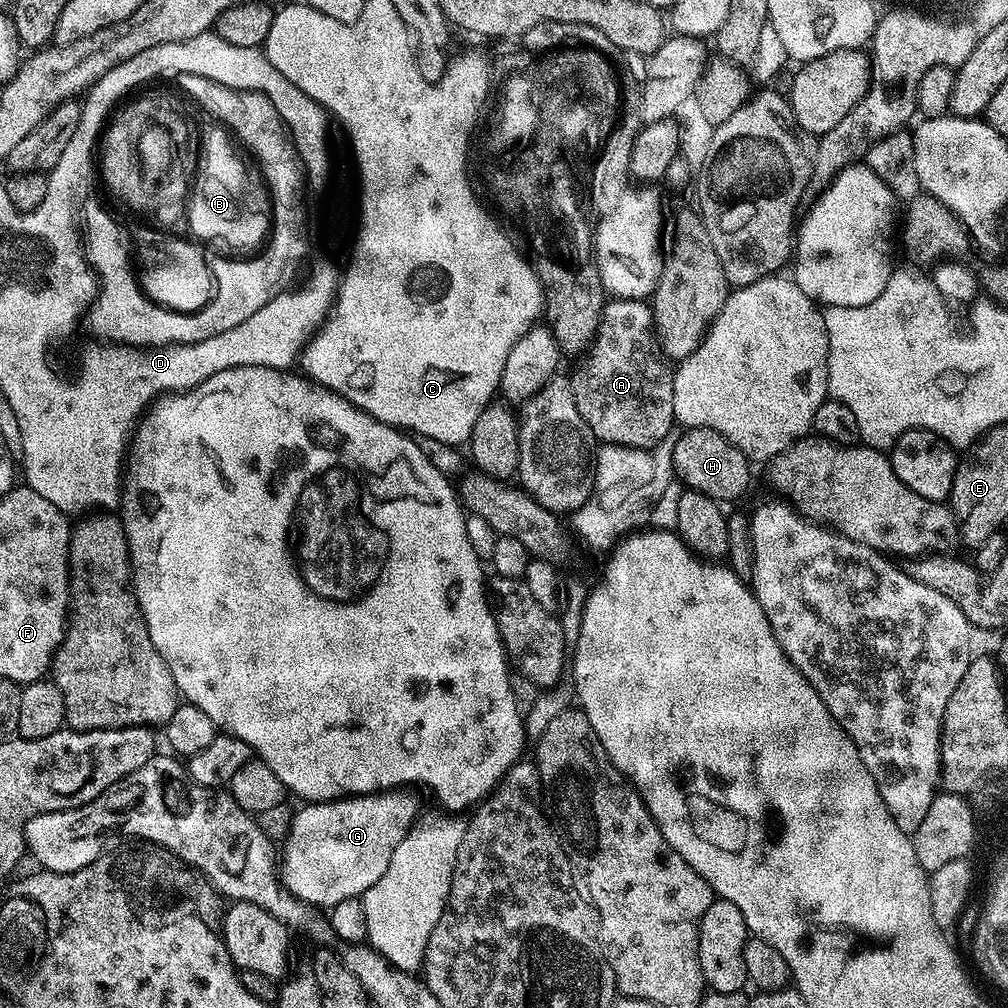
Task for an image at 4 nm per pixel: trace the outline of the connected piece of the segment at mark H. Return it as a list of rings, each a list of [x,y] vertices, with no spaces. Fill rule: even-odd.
[[[689,428],[681,431],[672,448],[670,464],[685,489],[701,492],[718,502],[736,500],[748,488],[748,457],[743,456],[725,436],[713,428]]]

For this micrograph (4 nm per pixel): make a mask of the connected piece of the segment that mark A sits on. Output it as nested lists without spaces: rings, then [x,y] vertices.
[[[612,298],[605,303],[604,315],[600,318],[600,325],[596,331],[596,339],[592,341],[592,347],[586,354],[588,361],[584,364],[584,369],[581,370],[580,376],[573,375],[571,377],[572,389],[574,390],[574,402],[578,402],[578,412],[582,414],[582,418],[586,418],[586,422],[590,426],[593,437],[601,445],[605,444],[620,444],[622,447],[655,449],[657,445],[667,438],[668,434],[673,431],[676,424],[676,415],[674,414],[674,375],[673,369],[666,363],[665,357],[658,351],[656,343],[656,334],[652,326],[652,313],[649,305],[644,300],[621,300]]]

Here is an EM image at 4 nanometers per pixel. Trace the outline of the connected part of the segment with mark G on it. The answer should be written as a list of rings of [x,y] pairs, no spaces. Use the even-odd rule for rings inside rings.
[[[385,790],[382,792],[368,792],[365,796],[345,796],[342,800],[308,802],[300,806],[304,808],[297,807],[292,818],[292,825],[288,830],[288,835],[282,844],[282,883],[284,887],[297,899],[303,900],[305,904],[319,906],[324,910],[331,909],[332,905],[343,900],[354,900],[363,897],[364,892],[370,890],[370,886],[374,886],[374,882],[378,882],[378,878],[382,878],[382,874],[386,874],[386,866],[390,866],[390,858],[394,854],[398,842],[402,842],[402,838],[406,838],[406,834],[412,829],[413,824],[417,823],[418,815],[416,816],[416,811],[419,810],[420,804],[408,792],[411,791]]]

